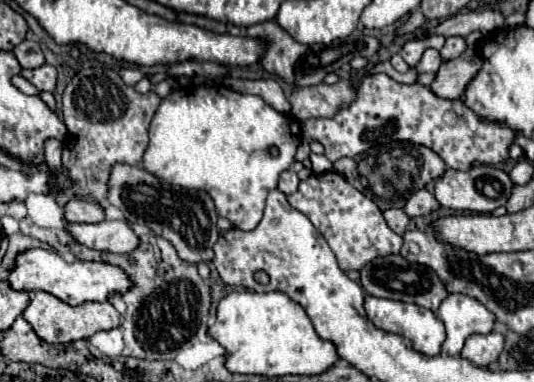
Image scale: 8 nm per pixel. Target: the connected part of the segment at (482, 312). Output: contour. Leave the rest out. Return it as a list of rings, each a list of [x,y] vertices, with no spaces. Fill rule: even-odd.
[[[449,294],[435,316],[447,330],[447,340],[441,346],[443,356],[459,356],[467,336],[489,334],[495,326],[495,316],[479,300],[465,294]]]

